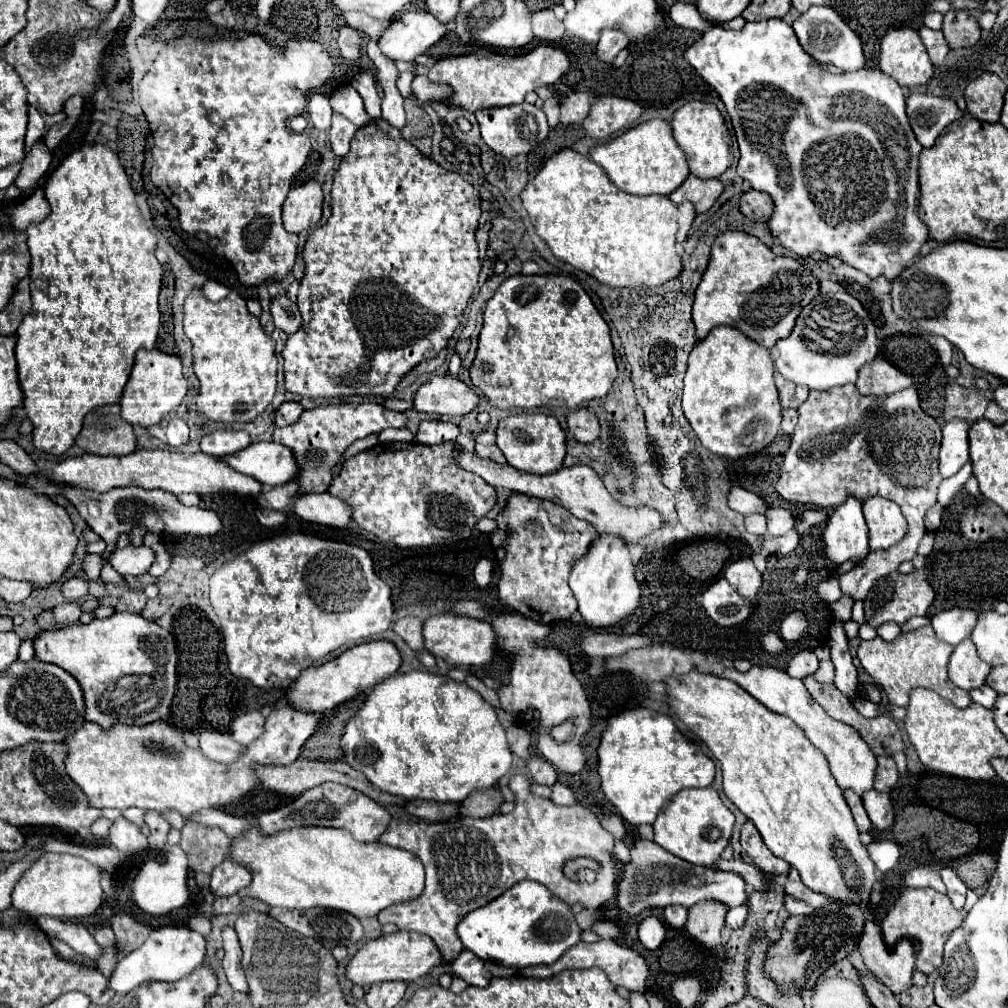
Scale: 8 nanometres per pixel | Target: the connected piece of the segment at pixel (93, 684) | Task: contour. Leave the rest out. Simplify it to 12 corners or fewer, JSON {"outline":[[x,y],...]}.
{"outline":[[136,613],[40,633],[86,721],[166,719],[172,633]]}

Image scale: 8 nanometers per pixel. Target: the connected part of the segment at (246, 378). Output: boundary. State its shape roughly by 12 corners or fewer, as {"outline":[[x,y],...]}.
{"outline":[[230,293],[184,303],[196,407],[254,421],[276,395],[274,339]]}

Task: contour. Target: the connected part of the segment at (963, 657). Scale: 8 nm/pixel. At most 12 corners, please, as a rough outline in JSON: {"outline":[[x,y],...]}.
{"outline":[[970,639],[954,647],[948,677],[968,691],[982,687],[990,669]]}

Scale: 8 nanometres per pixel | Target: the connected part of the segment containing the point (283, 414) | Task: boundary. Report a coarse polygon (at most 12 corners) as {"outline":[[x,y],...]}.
{"outline":[[284,401],[276,411],[276,425],[284,427],[302,415],[302,405]]}

